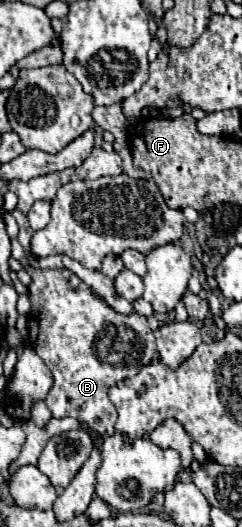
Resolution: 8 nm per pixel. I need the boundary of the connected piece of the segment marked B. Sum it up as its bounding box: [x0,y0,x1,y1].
[26,266,156,436]

